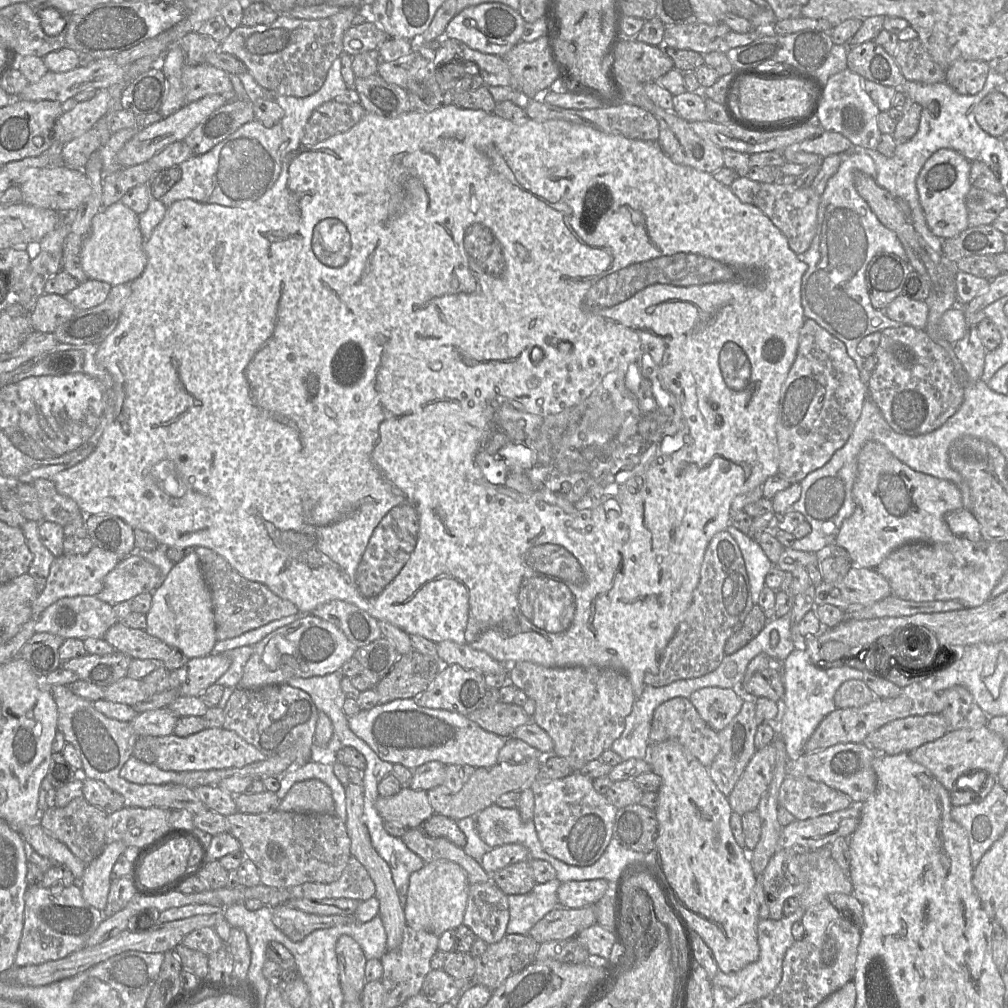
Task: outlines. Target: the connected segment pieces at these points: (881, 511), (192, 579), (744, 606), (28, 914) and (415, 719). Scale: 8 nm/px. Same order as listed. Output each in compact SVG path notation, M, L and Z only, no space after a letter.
M875 441L866 442L858 455L852 496L855 510L843 521L836 544L847 550L852 566L873 570L902 545L949 542L954 535L945 516L964 507L954 483L913 470Z
M195 550L175 563L152 592L152 604L146 614L146 622L145 631L148 634L182 651L189 659L212 653L217 642L212 598Z
M728 530L720 531L707 546L692 602L660 655L659 670L656 674L645 673L645 685L663 687L677 680L698 678L717 669L726 655L725 643L741 628L753 606L750 580L741 549Z
M76 878L75 884L68 887L29 885L25 892L24 923L14 960L15 966L58 960L85 948L88 938L104 918L102 911L84 900Z
M396 699L386 704L378 704L370 710L361 710L348 717L353 733L365 741L383 761L401 764L410 770L430 762L438 761L444 765L470 765L475 768L491 767L498 763L498 753L507 738L485 731L466 716L448 710L431 709L418 706L414 699Z

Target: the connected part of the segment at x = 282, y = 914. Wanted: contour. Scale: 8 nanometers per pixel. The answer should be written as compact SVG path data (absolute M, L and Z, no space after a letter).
M281 904L273 908L274 925L290 940L298 942L318 929L353 924L358 921L353 915L315 915Z

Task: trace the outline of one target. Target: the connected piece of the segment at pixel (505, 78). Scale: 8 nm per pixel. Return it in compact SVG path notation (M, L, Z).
M459 41L463 59L475 63L485 86L510 86L512 75L502 56L485 54Z

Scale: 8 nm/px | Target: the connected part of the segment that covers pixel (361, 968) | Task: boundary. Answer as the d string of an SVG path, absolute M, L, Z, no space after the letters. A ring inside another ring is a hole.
M343 934L337 940L335 952L344 1001L361 1001L367 961L363 950L352 937Z

